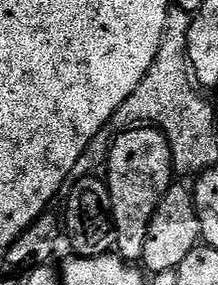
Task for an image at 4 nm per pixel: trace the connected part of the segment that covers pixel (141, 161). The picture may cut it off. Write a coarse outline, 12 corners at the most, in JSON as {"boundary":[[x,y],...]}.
{"boundary":[[147,125],[112,140],[114,251],[144,257],[174,183],[168,138]]}

